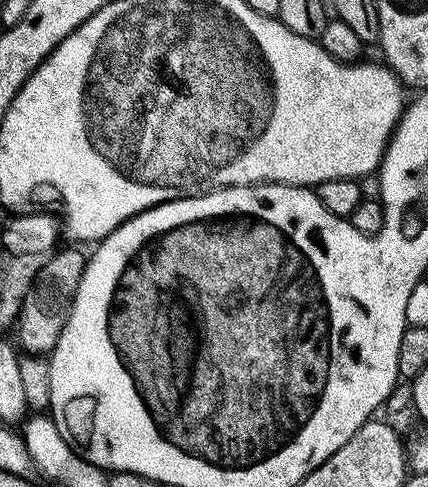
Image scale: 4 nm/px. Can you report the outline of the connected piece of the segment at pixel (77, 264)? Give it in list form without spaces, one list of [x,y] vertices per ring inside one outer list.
[[[75,248],[58,249],[47,264],[39,270],[33,280],[18,316],[17,331],[19,330],[18,345],[28,354],[45,356],[52,353],[57,346],[58,337],[72,310],[74,296],[82,282],[88,257],[85,252]]]

